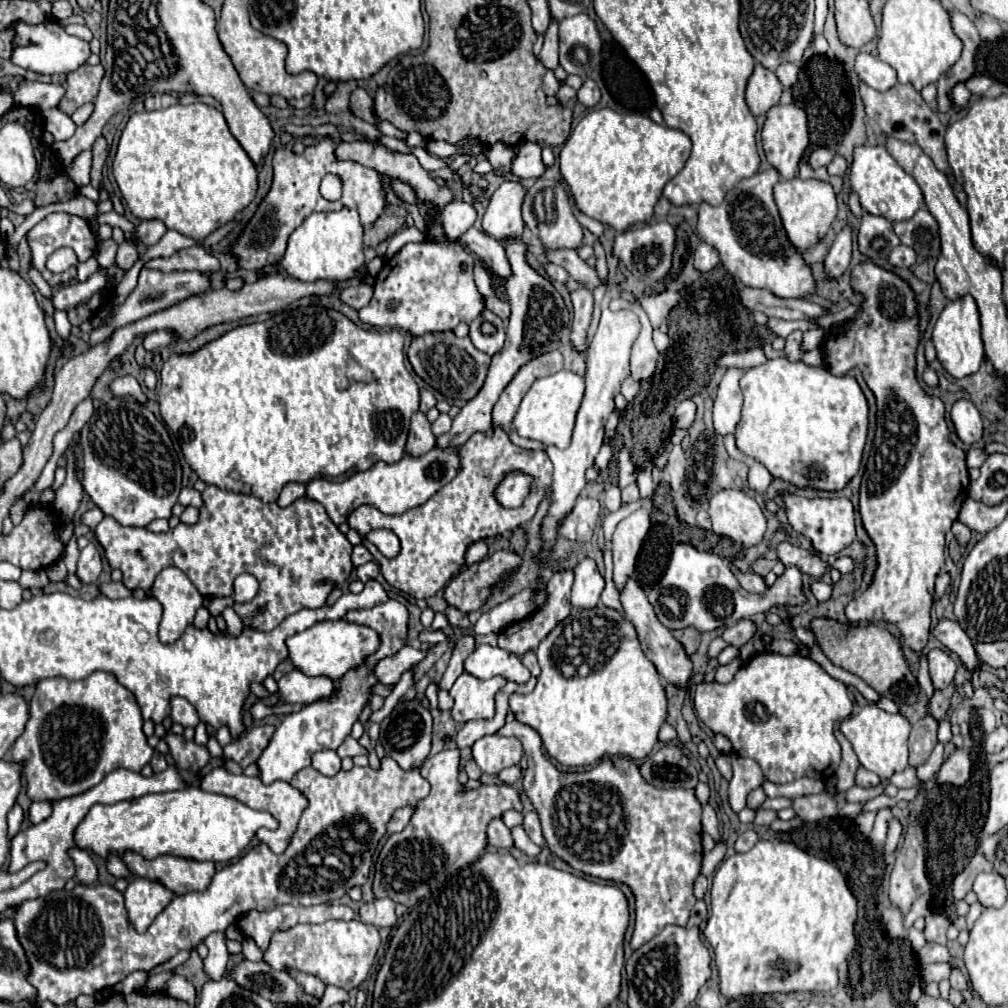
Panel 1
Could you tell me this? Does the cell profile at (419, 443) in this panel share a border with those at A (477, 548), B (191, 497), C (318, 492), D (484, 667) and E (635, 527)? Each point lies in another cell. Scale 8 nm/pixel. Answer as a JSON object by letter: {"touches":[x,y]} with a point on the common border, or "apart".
{"A":"apart","B":"apart","C":{"touches":[418,456]},"D":"apart","E":"apart"}

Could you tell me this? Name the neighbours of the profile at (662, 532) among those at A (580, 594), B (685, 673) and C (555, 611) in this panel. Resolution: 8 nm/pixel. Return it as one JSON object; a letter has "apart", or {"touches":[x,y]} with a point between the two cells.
{"A":"apart","B":{"touches":[639,584]},"C":"apart"}

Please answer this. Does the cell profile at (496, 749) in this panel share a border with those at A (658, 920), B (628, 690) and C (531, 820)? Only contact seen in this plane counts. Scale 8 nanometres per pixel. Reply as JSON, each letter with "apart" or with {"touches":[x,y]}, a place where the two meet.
{"A":{"touches":[514,737]},"B":"apart","C":"apart"}

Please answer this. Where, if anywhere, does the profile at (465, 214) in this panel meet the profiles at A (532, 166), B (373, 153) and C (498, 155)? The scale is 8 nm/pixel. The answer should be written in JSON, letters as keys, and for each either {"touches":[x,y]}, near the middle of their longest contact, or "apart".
{"A":"apart","B":{"touches":[446,204]},"C":"apart"}

